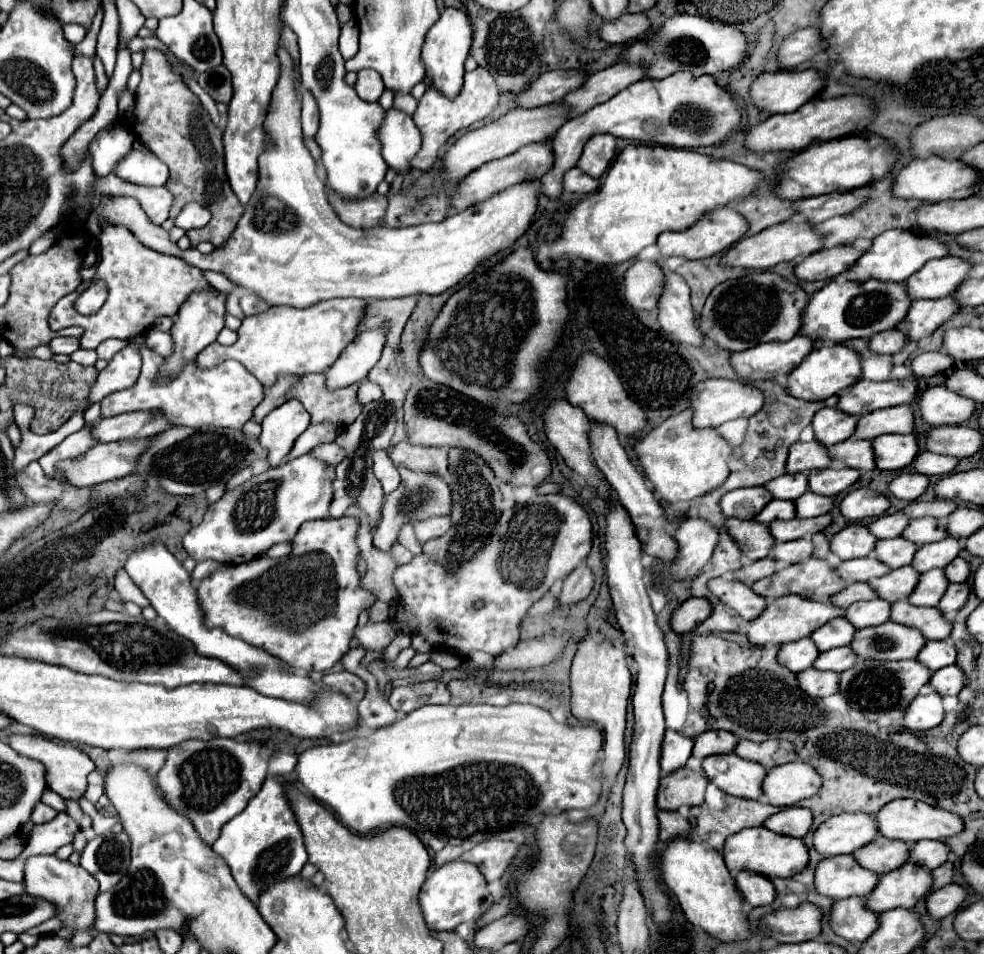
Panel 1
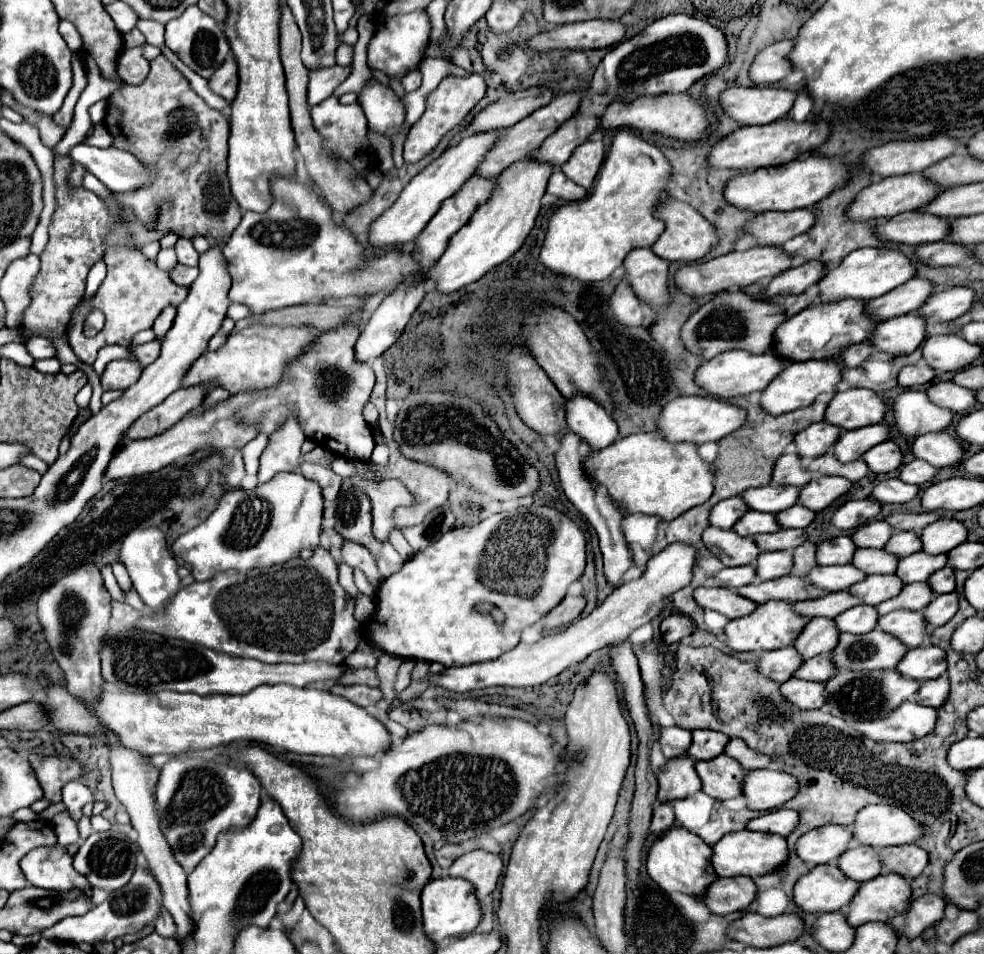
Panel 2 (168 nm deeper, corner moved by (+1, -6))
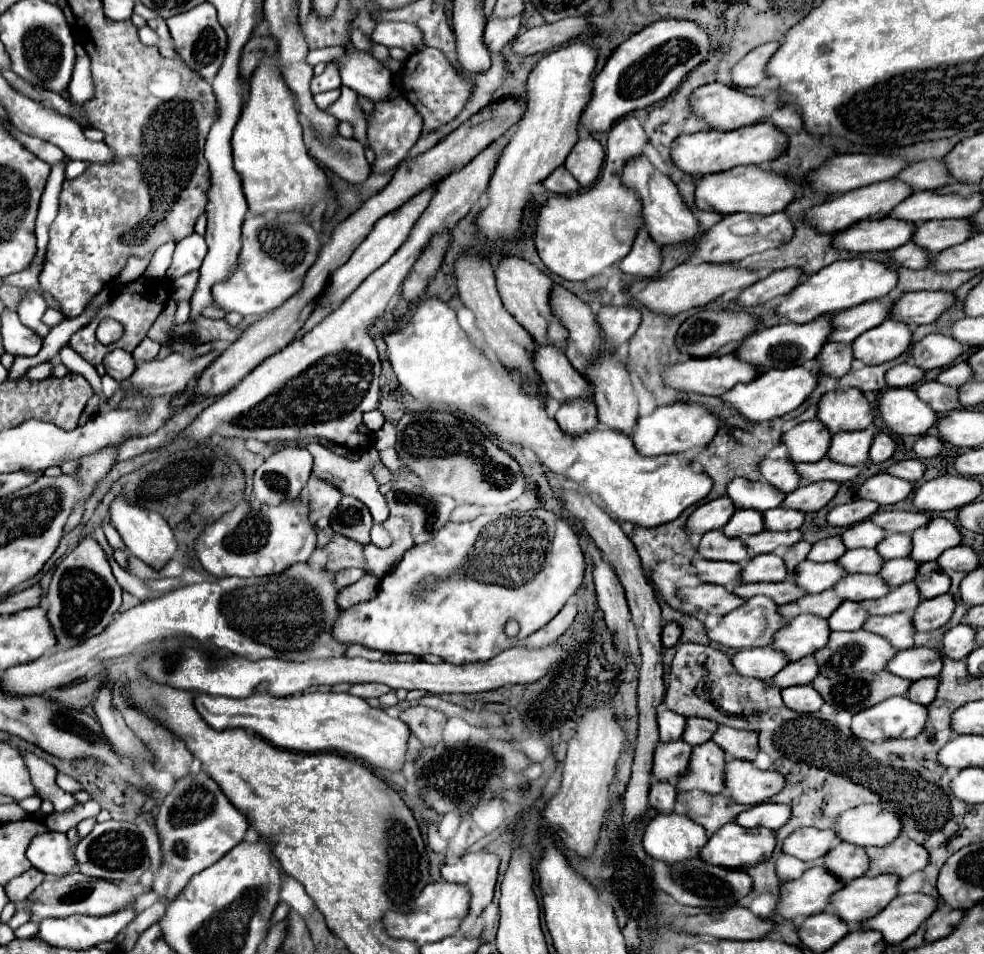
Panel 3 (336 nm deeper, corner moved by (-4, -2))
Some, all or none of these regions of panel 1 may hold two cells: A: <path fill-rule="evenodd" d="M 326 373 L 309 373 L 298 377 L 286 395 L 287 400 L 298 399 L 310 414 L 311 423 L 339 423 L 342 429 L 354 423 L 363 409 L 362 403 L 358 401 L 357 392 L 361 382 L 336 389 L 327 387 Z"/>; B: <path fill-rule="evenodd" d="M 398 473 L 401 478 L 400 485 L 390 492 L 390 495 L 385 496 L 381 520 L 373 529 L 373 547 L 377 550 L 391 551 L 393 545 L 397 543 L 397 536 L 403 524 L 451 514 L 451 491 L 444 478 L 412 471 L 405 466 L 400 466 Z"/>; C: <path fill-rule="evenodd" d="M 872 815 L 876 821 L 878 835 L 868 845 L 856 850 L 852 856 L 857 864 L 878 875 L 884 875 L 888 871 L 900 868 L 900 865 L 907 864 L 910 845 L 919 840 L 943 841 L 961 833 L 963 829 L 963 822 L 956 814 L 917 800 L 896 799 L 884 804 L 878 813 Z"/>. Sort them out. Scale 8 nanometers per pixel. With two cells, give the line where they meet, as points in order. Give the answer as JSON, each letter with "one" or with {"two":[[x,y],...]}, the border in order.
{"A":"one","B":"one","C":{"two":[[878,835],[884,835],[891,839],[900,839],[910,844]]}}

